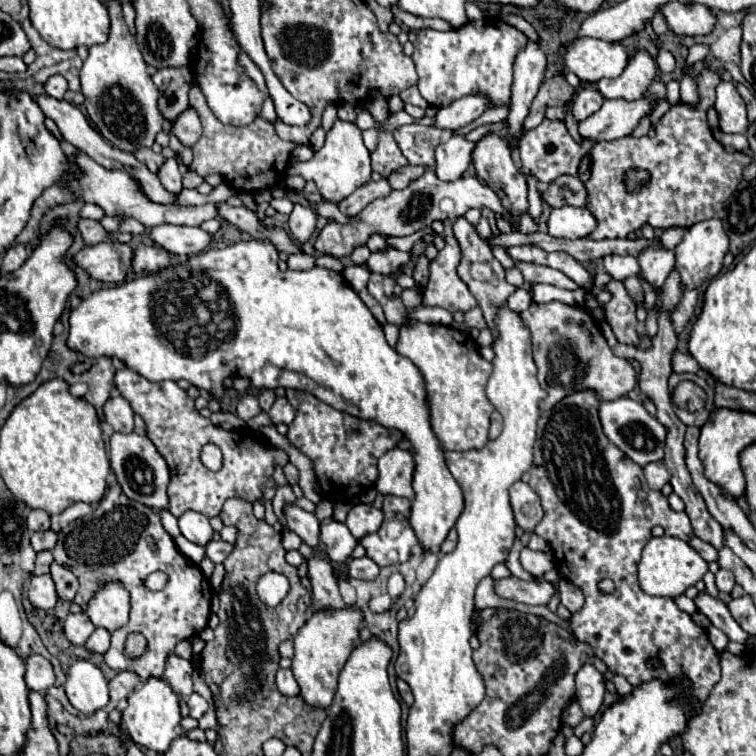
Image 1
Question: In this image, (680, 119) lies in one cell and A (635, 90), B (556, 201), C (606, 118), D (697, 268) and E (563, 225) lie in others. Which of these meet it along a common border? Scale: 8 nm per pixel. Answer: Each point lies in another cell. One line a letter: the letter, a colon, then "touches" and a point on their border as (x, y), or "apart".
A: apart
B: touches (586, 194)
C: touches (613, 139)
D: touches (700, 222)
E: touches (596, 219)

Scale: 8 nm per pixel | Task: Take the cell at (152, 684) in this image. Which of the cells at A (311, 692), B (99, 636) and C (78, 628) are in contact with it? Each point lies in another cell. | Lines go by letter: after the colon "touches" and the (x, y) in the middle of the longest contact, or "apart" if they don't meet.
A: apart
B: apart
C: apart

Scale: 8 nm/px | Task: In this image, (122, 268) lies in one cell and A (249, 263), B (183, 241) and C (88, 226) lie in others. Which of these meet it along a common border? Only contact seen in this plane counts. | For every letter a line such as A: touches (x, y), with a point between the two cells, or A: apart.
A: touches (113, 284)
B: apart
C: touches (96, 243)

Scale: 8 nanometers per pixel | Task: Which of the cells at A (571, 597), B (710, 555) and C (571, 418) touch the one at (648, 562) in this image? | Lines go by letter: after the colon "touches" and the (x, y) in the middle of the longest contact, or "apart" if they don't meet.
A: apart
B: touches (697, 551)
C: touches (637, 576)

